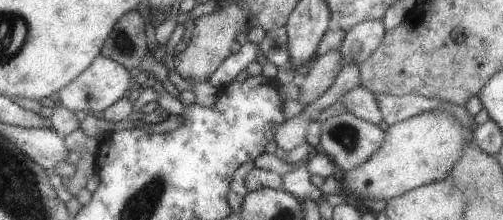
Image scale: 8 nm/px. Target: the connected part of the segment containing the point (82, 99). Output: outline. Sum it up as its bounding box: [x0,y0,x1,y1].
[57,54,131,116]

